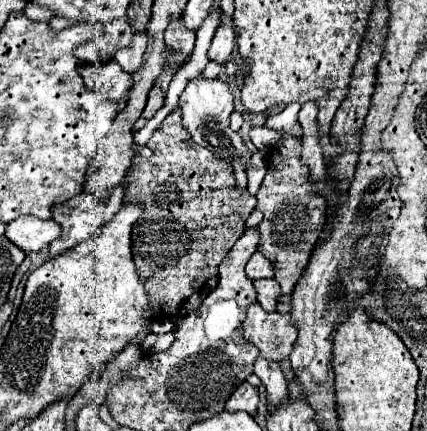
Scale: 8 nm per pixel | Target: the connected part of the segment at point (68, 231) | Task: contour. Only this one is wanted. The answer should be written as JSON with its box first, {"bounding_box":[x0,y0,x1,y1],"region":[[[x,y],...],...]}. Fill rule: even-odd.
{"bounding_box":[50,192,104,258],"region":[[[80,192],[64,204],[56,204],[54,220],[60,224],[62,234],[50,244],[50,258],[76,246],[88,238],[104,218],[104,202],[98,202],[90,192]]]}

